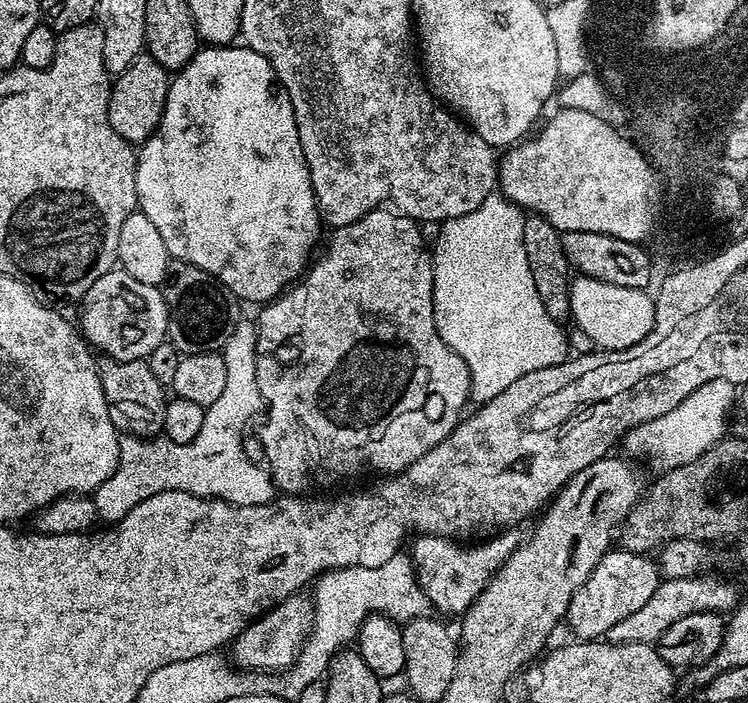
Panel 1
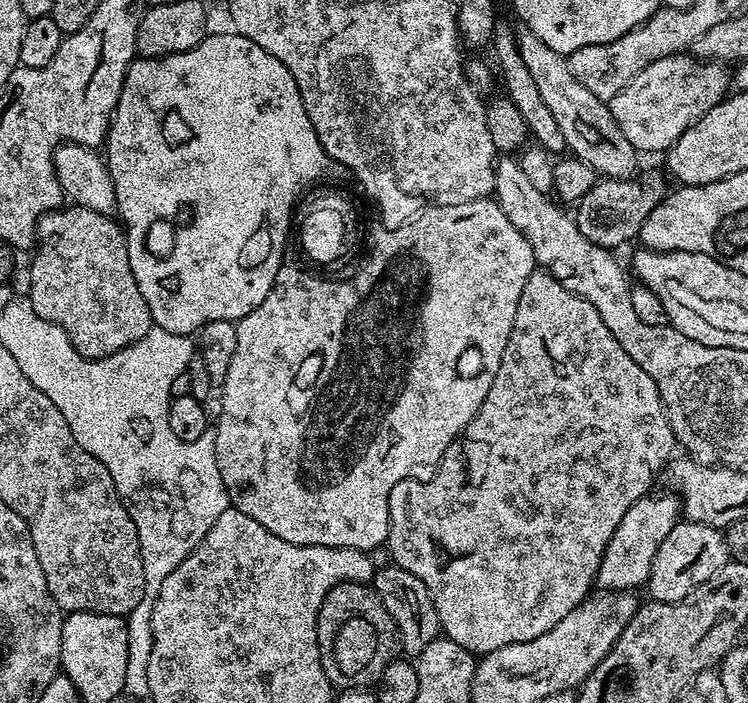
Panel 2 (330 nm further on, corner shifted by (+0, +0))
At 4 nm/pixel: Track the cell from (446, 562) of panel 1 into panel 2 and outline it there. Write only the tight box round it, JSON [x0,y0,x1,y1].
[386,270,674,654]

